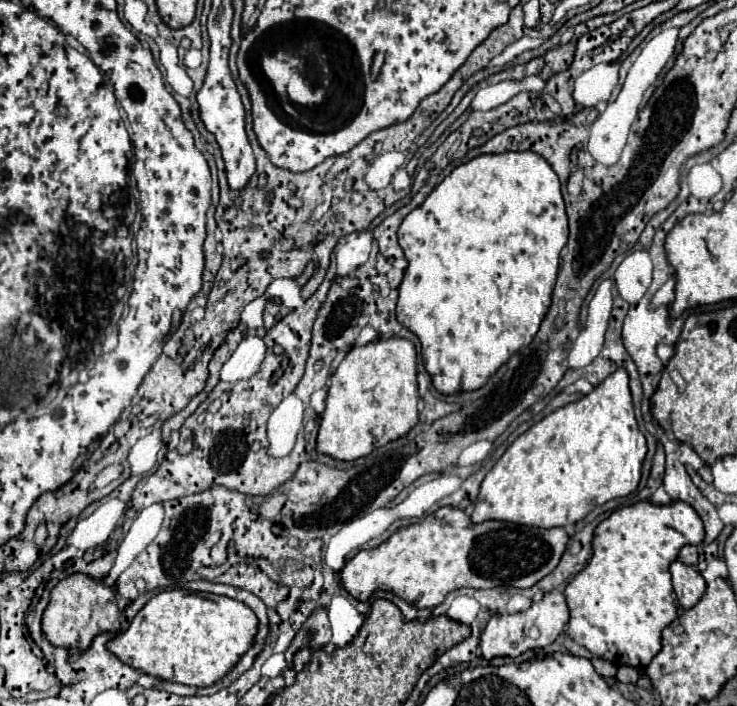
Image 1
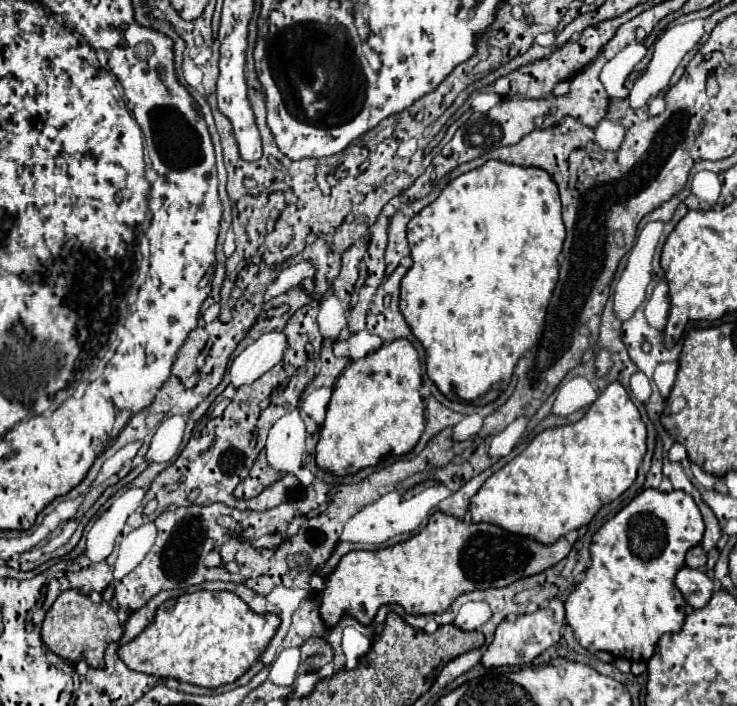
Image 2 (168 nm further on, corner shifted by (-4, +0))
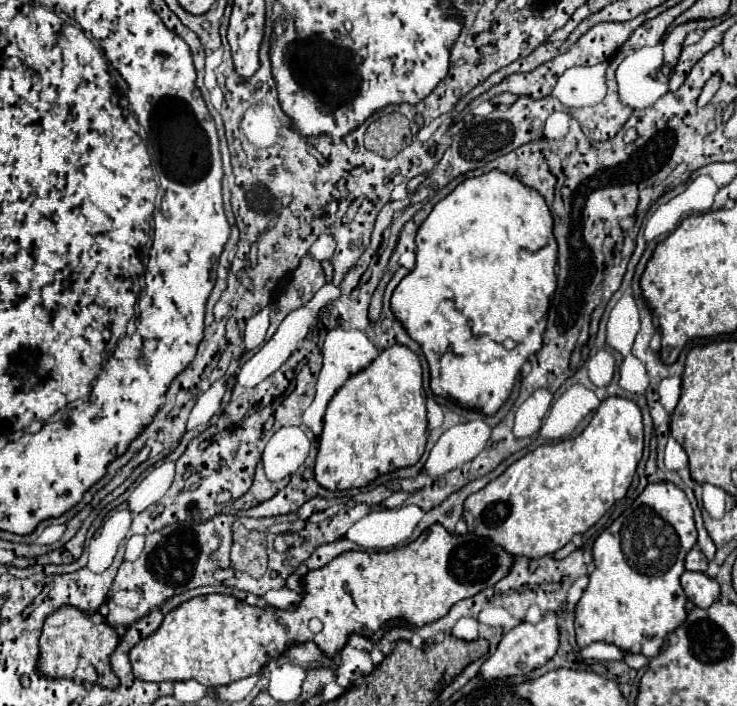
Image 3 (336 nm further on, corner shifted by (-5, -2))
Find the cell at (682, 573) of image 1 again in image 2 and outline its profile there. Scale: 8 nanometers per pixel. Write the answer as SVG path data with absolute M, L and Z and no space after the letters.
M688 566L680 568L680 572L676 574L676 586L692 608L704 608L714 592L714 584L704 572Z

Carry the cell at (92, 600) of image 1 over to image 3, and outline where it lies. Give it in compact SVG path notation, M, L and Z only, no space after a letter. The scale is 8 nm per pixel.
M61 606L45 620L37 668L47 678L69 678L75 682L93 682L103 688L117 688L119 680L109 664L109 656L117 644L117 632L109 624L93 624L93 620L75 606Z

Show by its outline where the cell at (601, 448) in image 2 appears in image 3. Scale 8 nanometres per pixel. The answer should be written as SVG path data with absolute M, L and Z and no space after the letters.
M611 396L607 400L601 402L599 410L595 412L593 420L589 422L589 426L577 436L577 438L569 438L569 440L561 440L561 442L555 442L555 444L543 444L539 448L535 448L533 452L525 454L523 458L519 458L517 462L513 462L499 478L495 478L493 482L489 482L483 490L471 494L465 504L463 504L463 520L467 522L467 528L471 534L477 534L477 536L483 536L483 538L489 538L491 542L499 544L505 552L511 552L511 556L523 556L523 558L529 558L529 560L535 560L535 558L541 558L541 556L547 556L547 554L553 554L557 552L559 548L563 548L575 534L583 534L587 532L617 500L621 500L631 482L633 482L633 476L635 476L635 470L637 470L637 464L641 460L641 454L643 454L643 422L641 422L641 410L639 406L633 402L633 400L627 400L627 398L619 398L619 396Z

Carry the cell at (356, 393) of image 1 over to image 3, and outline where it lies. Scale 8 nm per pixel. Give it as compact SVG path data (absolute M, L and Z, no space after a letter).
M389 346L331 398L319 436L315 480L331 492L367 486L381 474L417 464L425 452L425 442L427 416L421 394L421 362L407 346Z

